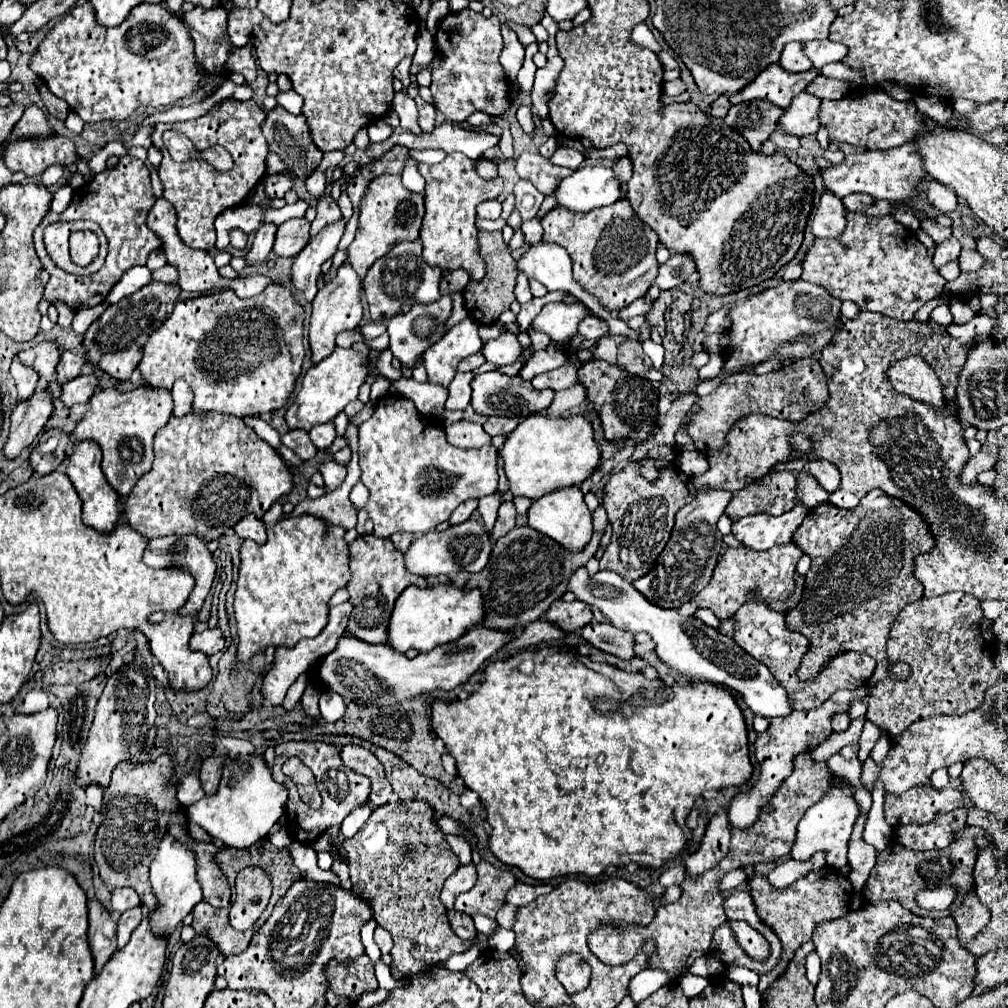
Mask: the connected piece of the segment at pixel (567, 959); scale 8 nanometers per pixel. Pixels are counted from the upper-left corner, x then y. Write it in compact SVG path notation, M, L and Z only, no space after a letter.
M562 955L556 966L556 978L568 993L576 993L588 987L590 967L578 955Z

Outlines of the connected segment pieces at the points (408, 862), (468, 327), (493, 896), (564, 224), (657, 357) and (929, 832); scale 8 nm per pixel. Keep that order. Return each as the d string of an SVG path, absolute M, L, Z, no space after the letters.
M398 801L380 805L374 809L374 813L362 825L362 829L354 837L346 839L342 847L348 857L350 879L354 883L352 889L358 891L362 897L368 897L374 909L376 923L384 927L394 939L394 947L390 951L392 955L390 971L394 979L418 973L424 965L446 961L450 955L462 953L474 945L476 939L464 941L456 937L448 923L446 907L440 903L440 889L446 877L452 875L460 863L458 857L452 853L450 845L444 841L444 833L434 825L434 811L430 805L424 805L424 801Z
M466 319L452 327L440 341L436 341L424 353L428 381L448 387L456 375L458 363L472 353L480 353L480 345L482 339L478 337L476 321Z
M480 859L478 863L478 881L468 891L458 895L454 909L468 913L468 915L486 915L490 919L496 917L498 909L506 903L506 891L516 883L516 877L512 871L494 867L486 859Z
M626 197L616 201L616 205L606 205L590 213L572 213L554 207L540 223L544 229L542 241L558 243L568 251L574 261L574 281L598 297L608 311L620 311L644 297L658 273L658 261L654 257L658 235L636 217Z
M648 339L648 341L644 341L642 343L642 347L644 347L644 353L652 359L652 363L654 363L654 369L662 369L662 365L664 365L664 347L662 345L656 345L652 339Z
M960 807L946 815L938 815L934 821L926 825L896 827L894 841L906 845L908 849L922 849L922 851L944 849L952 841L952 835L962 831L962 827L966 825L966 815L968 815L968 809Z

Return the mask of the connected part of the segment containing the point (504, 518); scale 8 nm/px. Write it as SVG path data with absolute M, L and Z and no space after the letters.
M504 501L498 509L498 519L496 519L492 537L500 539L506 533L510 533L510 529L514 529L514 521L516 521L516 507L514 507L512 501Z

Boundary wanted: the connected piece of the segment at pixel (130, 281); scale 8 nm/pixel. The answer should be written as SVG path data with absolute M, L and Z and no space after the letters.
M132 267L132 269L128 269L128 271L122 275L122 279L114 285L114 289L108 293L106 301L108 301L108 303L118 303L122 297L136 293L138 289L142 289L144 285L148 285L148 283L152 283L152 281L154 281L154 279L152 279L152 271L150 271L148 267Z

